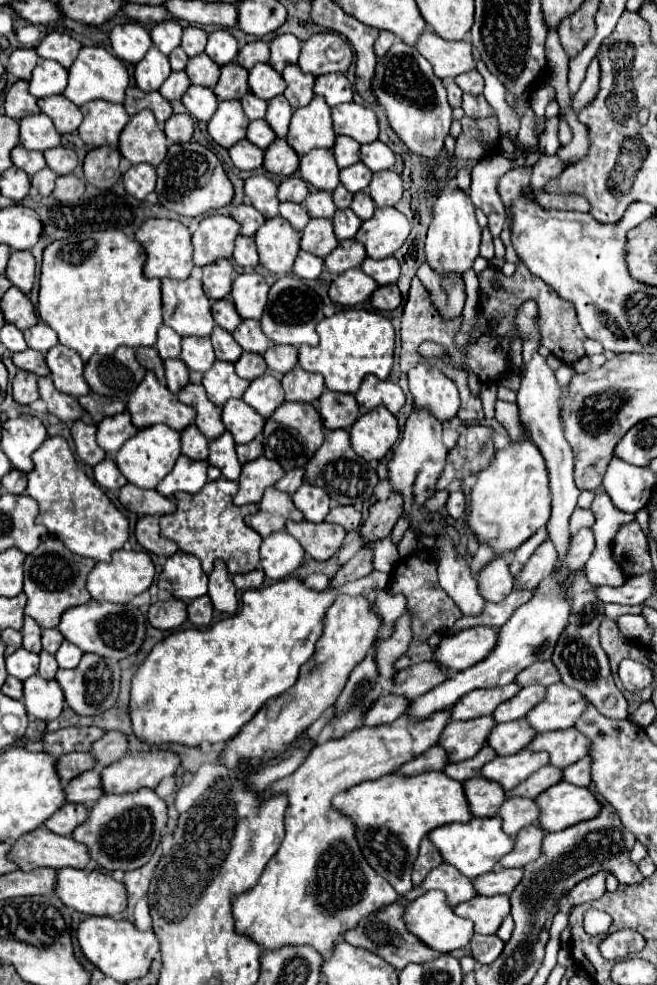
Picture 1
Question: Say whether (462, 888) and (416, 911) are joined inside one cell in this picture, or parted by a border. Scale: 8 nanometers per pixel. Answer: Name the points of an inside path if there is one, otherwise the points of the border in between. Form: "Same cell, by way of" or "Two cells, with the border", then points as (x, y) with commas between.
Two cells, with the border (411, 902), (428, 891), (438, 890), (445, 893), (445, 900), (453, 908)

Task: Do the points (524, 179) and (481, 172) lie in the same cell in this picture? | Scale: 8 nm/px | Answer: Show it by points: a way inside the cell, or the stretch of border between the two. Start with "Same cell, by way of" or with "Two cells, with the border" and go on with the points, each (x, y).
Two cells, with the border (508, 207), (505, 206), (500, 197), (500, 192), (498, 191), (499, 180), (504, 176), (504, 173), (512, 169), (533, 168)

